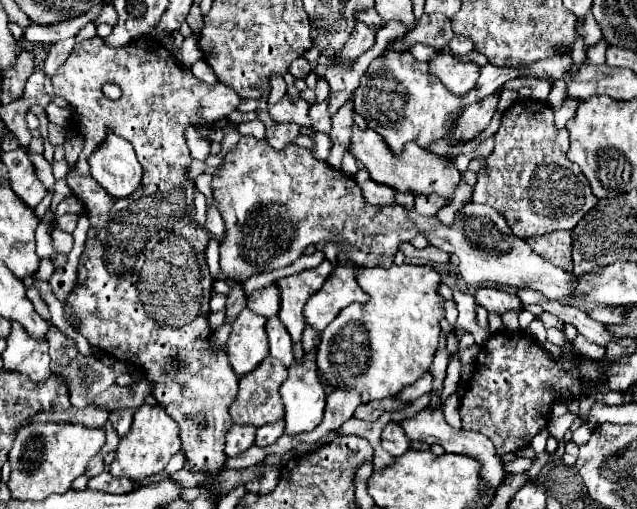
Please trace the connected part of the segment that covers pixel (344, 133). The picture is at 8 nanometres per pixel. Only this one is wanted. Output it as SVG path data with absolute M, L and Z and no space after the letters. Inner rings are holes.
M354 95L332 115L332 131L330 131L332 153L330 153L330 157L326 159L326 163L328 163L330 167L340 169L342 155L346 153L346 149L348 149L348 145L350 145L352 127L354 127Z

